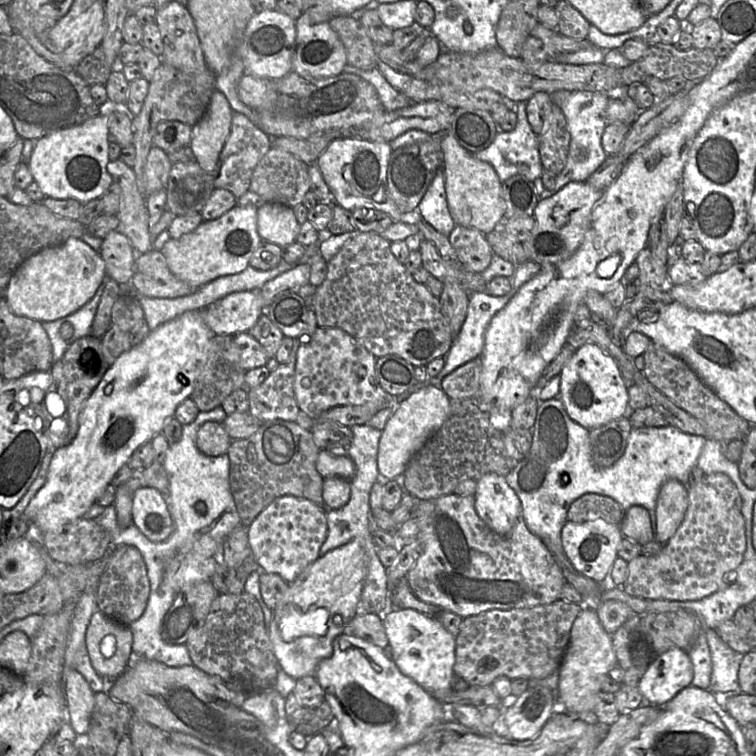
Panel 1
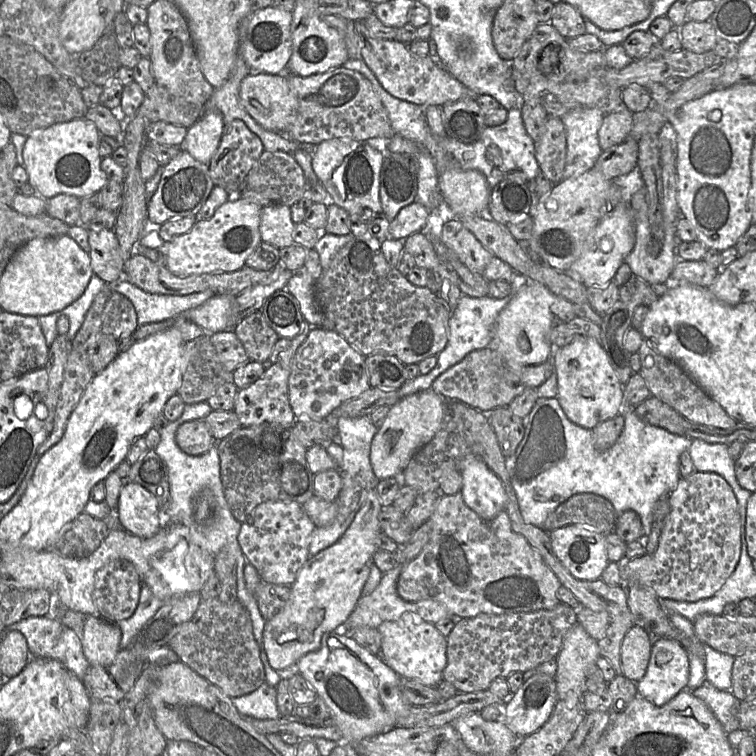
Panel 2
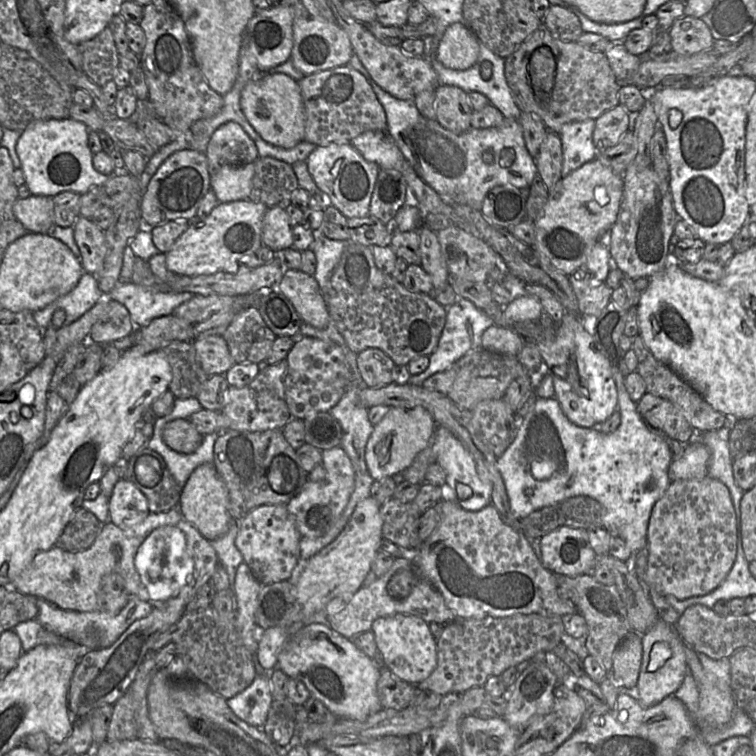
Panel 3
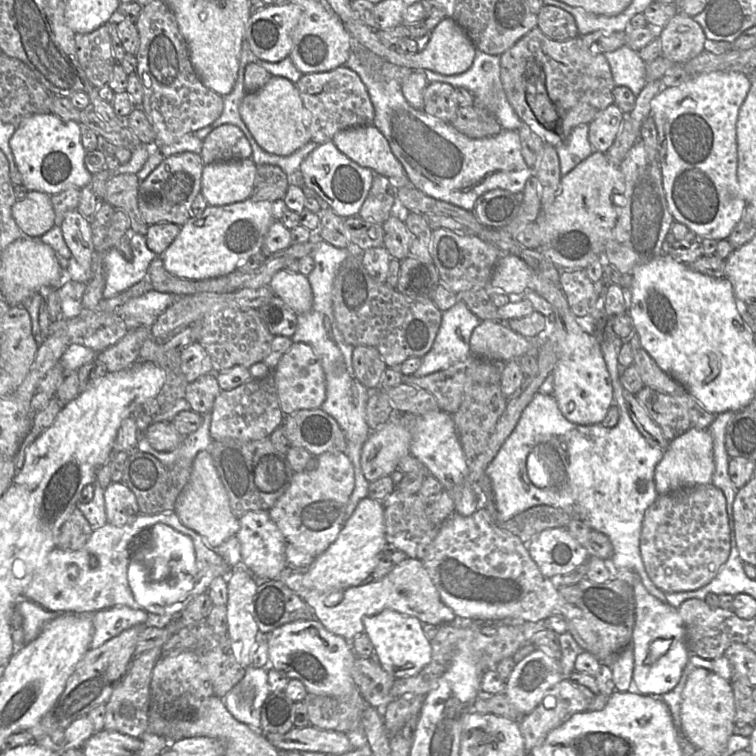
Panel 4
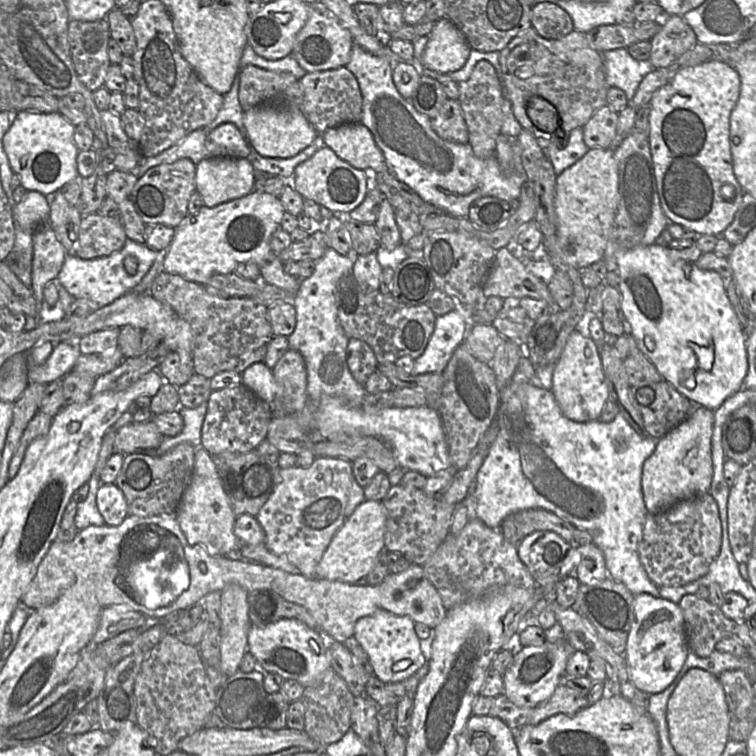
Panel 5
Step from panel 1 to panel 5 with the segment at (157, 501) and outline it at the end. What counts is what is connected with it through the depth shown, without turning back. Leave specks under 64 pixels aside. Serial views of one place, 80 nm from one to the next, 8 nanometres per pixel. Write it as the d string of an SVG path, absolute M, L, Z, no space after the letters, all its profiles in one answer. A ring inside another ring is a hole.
M102 483L96 494L96 504L106 525L118 526L129 516L125 496L115 483Z

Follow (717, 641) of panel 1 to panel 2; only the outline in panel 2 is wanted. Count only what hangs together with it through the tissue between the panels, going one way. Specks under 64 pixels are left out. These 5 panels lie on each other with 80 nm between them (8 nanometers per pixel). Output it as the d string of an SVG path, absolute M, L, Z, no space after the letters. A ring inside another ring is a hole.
M704 645L706 682L718 690L731 691L734 656Z

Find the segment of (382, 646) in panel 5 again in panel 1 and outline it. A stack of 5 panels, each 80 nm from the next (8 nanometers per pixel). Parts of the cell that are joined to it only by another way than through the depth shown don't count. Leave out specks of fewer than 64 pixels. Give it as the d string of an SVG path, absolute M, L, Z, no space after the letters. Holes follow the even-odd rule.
M414 609L388 610L382 616L388 638L387 652L399 670L428 692L450 690L455 676L456 638L433 616Z

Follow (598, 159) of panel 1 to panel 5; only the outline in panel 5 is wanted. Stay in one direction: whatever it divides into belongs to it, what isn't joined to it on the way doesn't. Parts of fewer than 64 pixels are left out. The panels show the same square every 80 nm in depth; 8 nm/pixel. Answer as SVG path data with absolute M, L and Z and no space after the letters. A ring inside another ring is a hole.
M583 127L571 130L561 145L551 144L543 149L544 155L551 161L557 175L580 160L588 151L589 148L583 138Z

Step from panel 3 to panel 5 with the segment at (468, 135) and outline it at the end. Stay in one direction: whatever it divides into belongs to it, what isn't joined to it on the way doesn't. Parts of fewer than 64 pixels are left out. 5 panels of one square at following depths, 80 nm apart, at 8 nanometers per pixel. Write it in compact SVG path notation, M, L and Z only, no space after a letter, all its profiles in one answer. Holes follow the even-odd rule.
M354 43L350 60L345 66L356 77L362 94L362 112L359 123L371 131L376 145L385 158L387 172L408 185L424 201L456 218L467 217L471 204L481 197L494 196L508 202L518 199L523 183L528 180L526 174L515 171L514 163L513 173L505 175L495 155L479 158L475 156L468 143L461 144L441 138L433 130L431 118L418 112L410 101L398 92L392 79L395 64L384 57L369 53Z

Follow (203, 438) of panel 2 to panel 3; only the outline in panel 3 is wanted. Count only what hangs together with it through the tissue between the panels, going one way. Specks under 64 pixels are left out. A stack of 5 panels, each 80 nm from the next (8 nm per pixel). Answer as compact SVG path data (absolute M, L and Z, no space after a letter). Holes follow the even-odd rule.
M188 419L168 422L164 426L162 437L172 450L184 454L194 452L203 440L203 435Z

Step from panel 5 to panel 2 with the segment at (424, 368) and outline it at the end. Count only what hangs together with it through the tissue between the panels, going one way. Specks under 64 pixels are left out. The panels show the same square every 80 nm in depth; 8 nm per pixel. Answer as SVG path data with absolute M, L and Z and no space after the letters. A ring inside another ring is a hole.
M515 272L510 281L511 294L500 299L493 298L489 295L479 298L462 295L456 308L451 312L449 317L448 341L445 348L437 355L438 361L436 366L427 374L408 379L398 390L401 399L408 395L430 389L437 377L461 361L467 354L477 349L489 347L492 339L492 330L500 311L509 303L513 294L519 291L527 281L529 279L526 276Z

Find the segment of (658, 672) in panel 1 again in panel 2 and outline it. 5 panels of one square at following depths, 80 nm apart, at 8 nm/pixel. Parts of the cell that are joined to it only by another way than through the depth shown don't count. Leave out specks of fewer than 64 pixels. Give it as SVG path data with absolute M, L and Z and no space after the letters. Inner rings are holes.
M654 638L651 657L643 678L637 683L638 696L657 707L687 689L689 656L676 640Z

